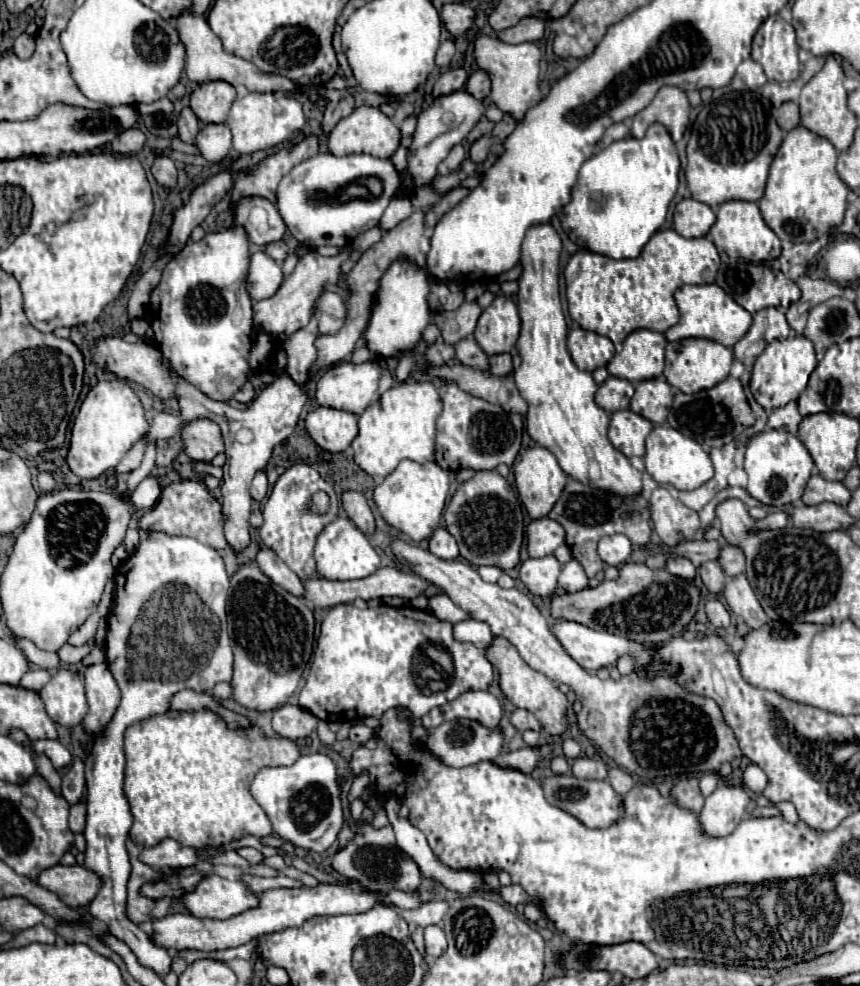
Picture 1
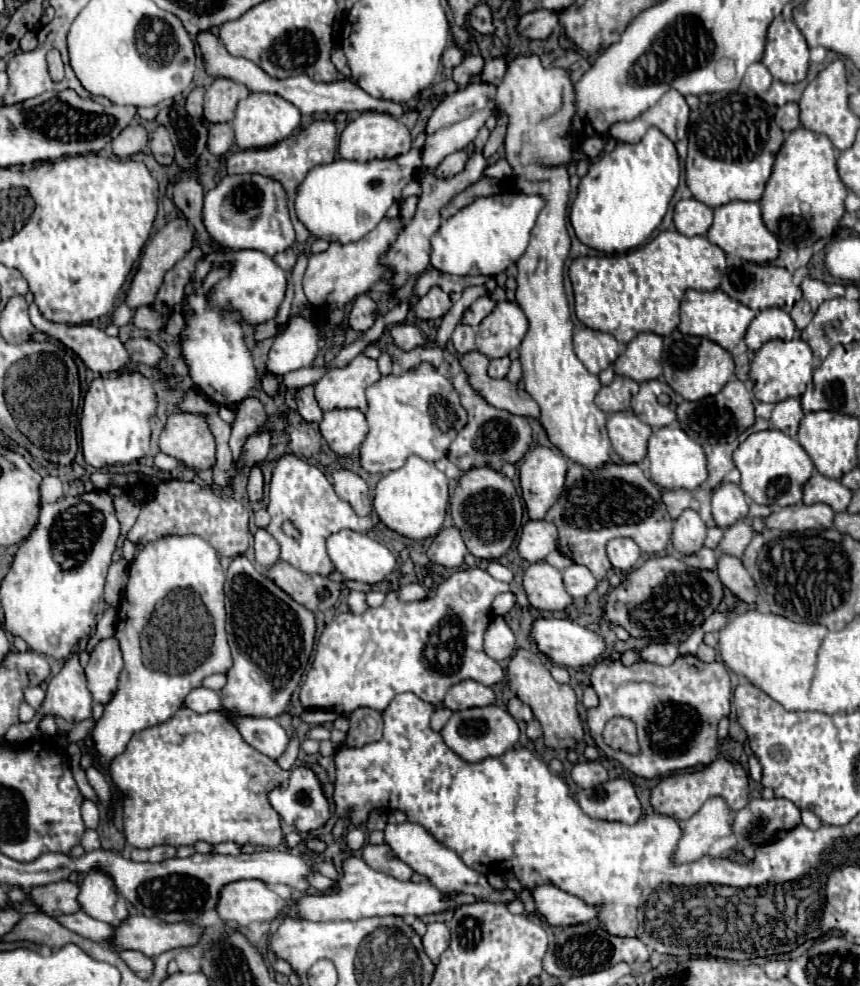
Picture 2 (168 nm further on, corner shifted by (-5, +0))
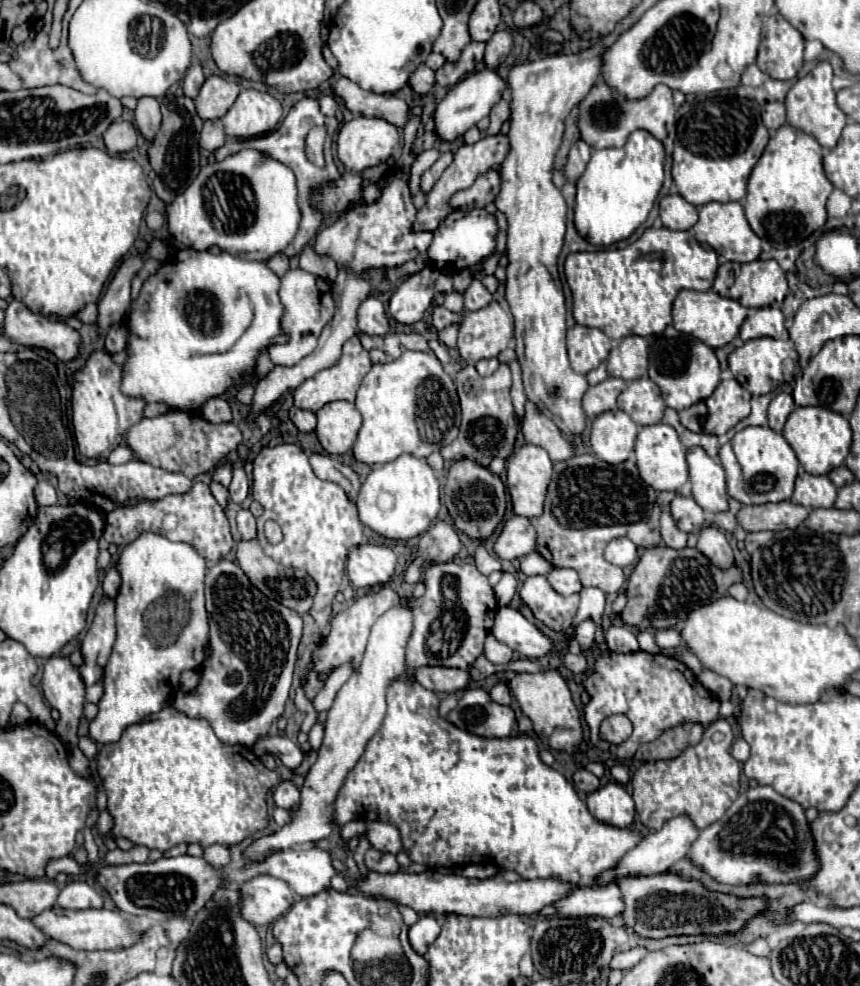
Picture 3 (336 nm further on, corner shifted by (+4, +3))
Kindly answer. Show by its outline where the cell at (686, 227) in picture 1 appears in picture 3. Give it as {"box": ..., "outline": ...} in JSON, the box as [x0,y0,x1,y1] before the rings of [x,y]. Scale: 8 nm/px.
{"box":[660,195,698,231],"outline":[[[666,195],[660,199],[660,219],[666,229],[688,231],[698,221],[698,211],[680,195]]]}

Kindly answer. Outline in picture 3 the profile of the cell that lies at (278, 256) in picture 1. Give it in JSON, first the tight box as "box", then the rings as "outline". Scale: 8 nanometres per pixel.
{"box":[266,253,288,277],"outline":[[[278,253],[278,255],[274,255],[272,259],[268,259],[266,265],[268,265],[278,277],[282,277],[282,275],[288,271],[288,257],[286,257],[284,253]]]}

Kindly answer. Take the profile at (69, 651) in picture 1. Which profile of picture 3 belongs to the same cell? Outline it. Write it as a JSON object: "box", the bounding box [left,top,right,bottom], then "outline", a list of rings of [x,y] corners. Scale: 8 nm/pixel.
{"box":[102,565,120,597],"outline":[[[116,565],[108,569],[108,573],[106,573],[102,585],[104,585],[104,593],[106,593],[106,595],[114,597],[114,595],[118,593],[118,587],[120,587],[120,573],[118,573],[118,567],[116,567]]]}

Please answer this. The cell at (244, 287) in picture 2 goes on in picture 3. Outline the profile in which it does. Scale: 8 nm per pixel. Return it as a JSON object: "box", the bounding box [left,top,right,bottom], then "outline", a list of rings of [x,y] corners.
{"box":[122,249,288,411],"outline":[[[182,249],[182,251],[174,251],[166,263],[154,273],[150,275],[144,285],[140,295],[132,301],[130,313],[128,313],[128,345],[126,345],[126,361],[124,361],[124,373],[122,373],[122,393],[126,393],[128,397],[142,397],[144,401],[154,401],[154,403],[162,403],[168,405],[170,409],[186,409],[186,411],[198,411],[206,405],[206,401],[226,393],[230,387],[238,387],[246,381],[246,377],[250,373],[254,373],[256,369],[256,359],[260,357],[262,351],[266,351],[270,345],[276,343],[286,343],[288,335],[282,331],[280,323],[282,323],[282,303],[278,299],[278,287],[280,287],[280,279],[276,277],[276,273],[272,273],[268,269],[266,263],[256,263],[256,261],[244,261],[238,259],[226,251],[220,253],[212,253],[212,251],[194,251],[194,249]]]}

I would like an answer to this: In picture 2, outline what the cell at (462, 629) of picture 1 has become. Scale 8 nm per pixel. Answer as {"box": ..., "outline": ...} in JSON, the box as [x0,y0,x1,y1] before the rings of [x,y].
{"box":[485,616,515,662],"outline":[[[501,616],[491,618],[491,628],[487,628],[485,636],[485,652],[497,662],[511,658],[515,652],[515,636]]]}

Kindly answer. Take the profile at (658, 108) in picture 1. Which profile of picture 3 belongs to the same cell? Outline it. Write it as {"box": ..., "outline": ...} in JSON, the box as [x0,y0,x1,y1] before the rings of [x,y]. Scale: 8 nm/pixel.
{"box":[578,81,674,149],"outline":[[[598,81],[592,85],[590,93],[578,103],[578,129],[580,139],[586,141],[594,149],[606,149],[606,147],[622,147],[628,139],[628,135],[636,129],[646,129],[660,141],[666,137],[666,121],[668,115],[674,111],[672,91],[666,85],[656,85],[654,91],[644,99],[626,99],[616,89],[610,89],[604,81]]]}

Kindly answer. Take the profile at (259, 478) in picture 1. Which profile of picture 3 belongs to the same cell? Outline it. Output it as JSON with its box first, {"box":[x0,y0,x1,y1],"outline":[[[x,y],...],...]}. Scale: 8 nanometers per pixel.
{"box":[228,467,250,505],"outline":[[[236,467],[236,469],[232,471],[232,483],[230,483],[230,487],[228,487],[230,499],[232,499],[236,505],[240,505],[240,503],[248,497],[248,489],[250,489],[250,485],[248,485],[246,471],[244,471],[242,467]]]}

